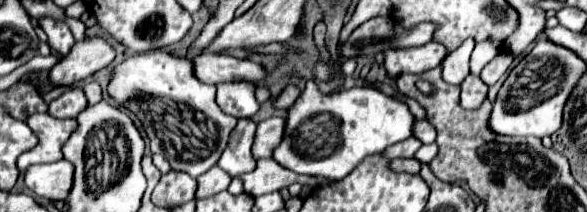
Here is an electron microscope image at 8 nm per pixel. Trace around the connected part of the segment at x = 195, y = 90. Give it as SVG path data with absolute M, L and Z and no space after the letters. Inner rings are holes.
M150 51L150 53L140 53L140 55L126 59L124 63L116 65L110 85L108 85L108 95L114 99L116 105L122 105L138 115L150 139L152 153L162 153L174 171L184 171L192 177L202 175L204 171L208 171L212 165L218 163L222 149L228 145L228 137L232 129L236 127L236 119L222 113L222 109L218 107L216 87L202 83L194 75L192 61L184 55Z

